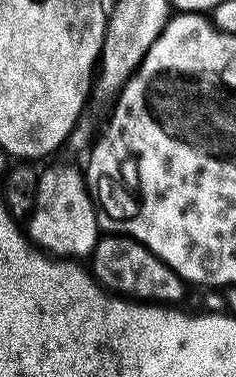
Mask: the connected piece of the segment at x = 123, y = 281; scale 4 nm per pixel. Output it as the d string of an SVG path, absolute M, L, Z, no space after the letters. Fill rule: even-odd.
M105 233L96 242L90 255L90 273L105 290L129 300L149 304L180 304L184 298L186 283L150 248L127 234Z

